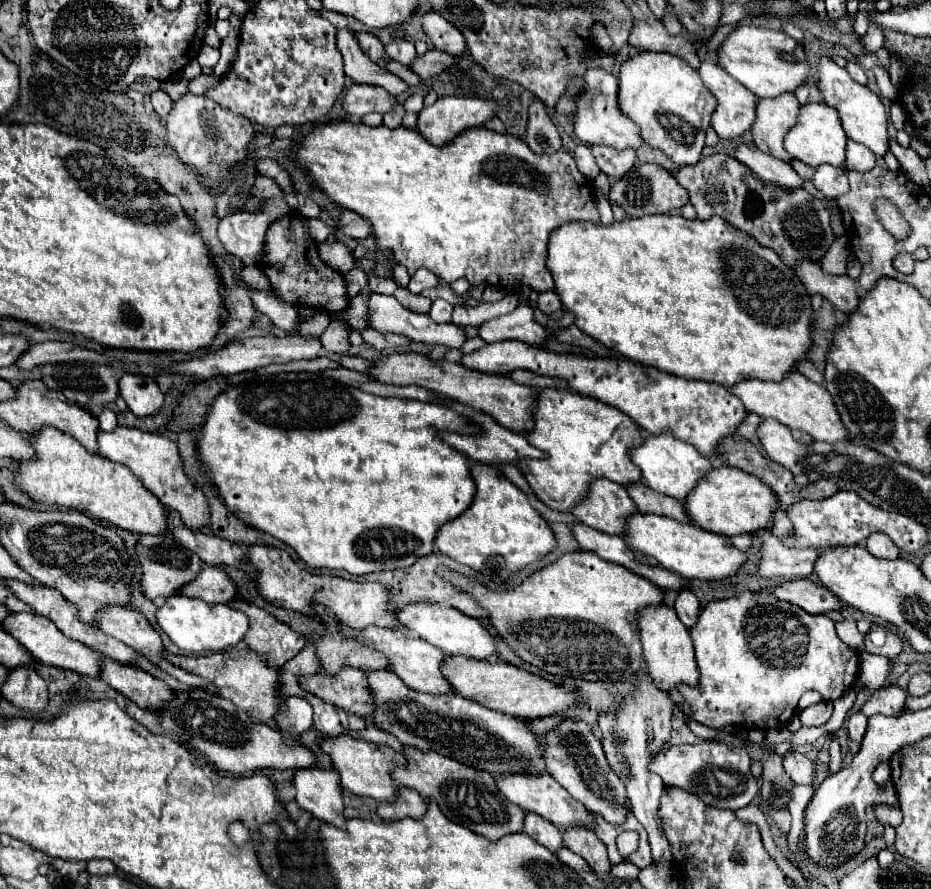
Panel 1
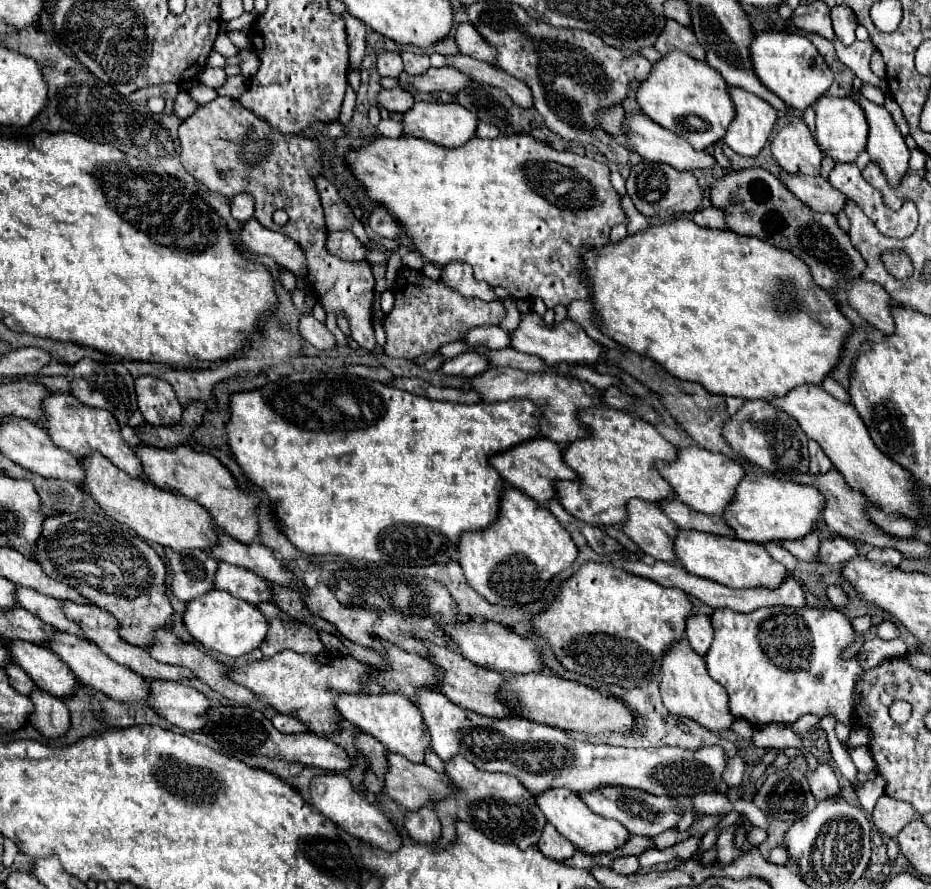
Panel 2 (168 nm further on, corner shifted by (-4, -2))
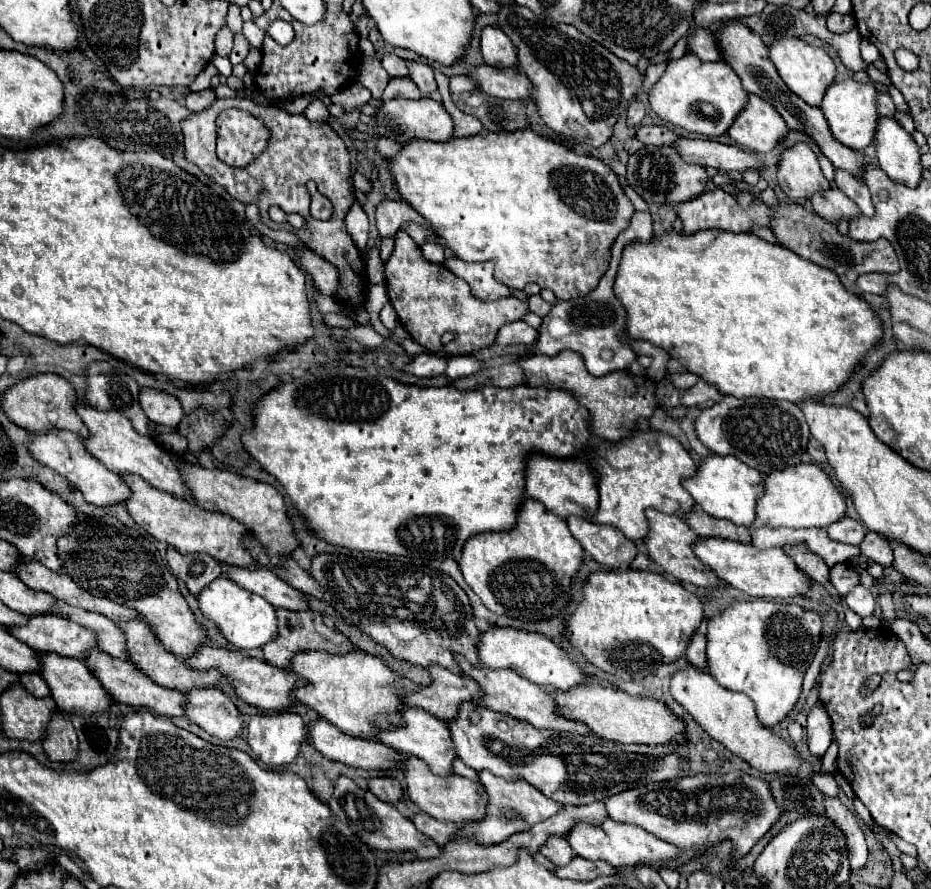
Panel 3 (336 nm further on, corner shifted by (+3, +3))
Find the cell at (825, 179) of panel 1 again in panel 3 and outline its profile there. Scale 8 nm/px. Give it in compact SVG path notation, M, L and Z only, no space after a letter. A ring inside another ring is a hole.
M837 170L835 174L835 186L847 196L851 198L865 216L873 216L875 214L875 208L873 208L873 202L871 202L871 194L869 194L869 188L865 182L853 178L849 172L841 172Z

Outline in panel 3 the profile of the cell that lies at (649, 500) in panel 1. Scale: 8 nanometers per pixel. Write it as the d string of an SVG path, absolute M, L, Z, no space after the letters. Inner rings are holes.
M693 510L685 514L685 522L701 536L701 538L725 538L749 544L749 530L745 526L735 526L733 522L725 522L721 518L713 518L709 514L703 514L703 510Z

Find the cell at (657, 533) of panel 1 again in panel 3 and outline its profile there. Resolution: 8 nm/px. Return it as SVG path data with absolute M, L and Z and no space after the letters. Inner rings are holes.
M701 538L701 542L697 542L693 548L699 560L705 562L705 566L709 566L723 582L755 598L805 596L811 586L811 578L801 572L781 548L757 550L753 544L729 542L723 538Z

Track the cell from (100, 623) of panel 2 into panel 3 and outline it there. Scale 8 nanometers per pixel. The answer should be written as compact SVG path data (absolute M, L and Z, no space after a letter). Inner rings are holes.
M143 620L119 622L119 628L127 634L127 648L129 648L129 654L131 654L131 662L133 662L135 666L139 666L143 672L147 672L157 684L187 694L187 692L193 690L193 688L211 688L211 686L217 686L217 684L223 680L223 674L221 674L221 672L217 672L217 670L209 670L209 672L193 670L193 668L185 662L185 658L181 658L181 656L169 652L169 650L159 642L159 638L155 636L153 628L151 628L147 622L143 622Z

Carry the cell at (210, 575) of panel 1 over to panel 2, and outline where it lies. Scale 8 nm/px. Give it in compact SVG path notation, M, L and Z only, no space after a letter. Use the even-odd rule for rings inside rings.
M220 563L216 577L214 577L214 589L228 591L232 597L244 599L248 603L260 603L270 601L270 583L266 579L260 579L252 571L244 571L236 565Z

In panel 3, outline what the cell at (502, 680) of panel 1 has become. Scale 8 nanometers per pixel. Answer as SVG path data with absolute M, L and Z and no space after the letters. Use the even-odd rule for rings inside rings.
M601 684L579 686L573 694L555 694L561 712L569 718L585 722L595 736L613 740L619 744L679 744L685 740L685 722L677 718L663 702L653 698L641 698L621 692L619 688L607 688Z

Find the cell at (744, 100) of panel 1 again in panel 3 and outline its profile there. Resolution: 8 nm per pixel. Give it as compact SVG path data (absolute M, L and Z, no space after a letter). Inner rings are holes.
M751 94L749 106L737 116L737 122L733 122L727 134L751 152L771 152L785 142L789 128L769 102Z

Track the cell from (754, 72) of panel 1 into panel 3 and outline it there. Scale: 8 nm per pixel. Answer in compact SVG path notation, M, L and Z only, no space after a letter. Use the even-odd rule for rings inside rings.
M781 38L781 42L775 42L769 48L769 58L777 66L777 72L781 74L781 78L785 80L791 92L803 98L809 106L821 106L823 94L833 84L835 78L835 64L823 48L811 46L801 38Z

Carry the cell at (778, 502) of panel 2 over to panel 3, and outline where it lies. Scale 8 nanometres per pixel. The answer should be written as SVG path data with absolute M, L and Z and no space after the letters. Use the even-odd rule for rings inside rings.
M799 464L765 476L765 494L757 502L755 526L787 526L787 528L811 528L829 526L845 516L845 496L831 478L817 464Z

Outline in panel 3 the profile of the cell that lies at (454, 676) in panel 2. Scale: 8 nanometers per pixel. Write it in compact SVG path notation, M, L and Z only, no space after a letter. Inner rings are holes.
M478 667L475 674L475 682L477 682L480 688L485 690L485 698L481 700L481 706L493 710L493 712L503 712L515 720L523 720L523 722L529 722L533 728L537 730L555 730L555 732L575 732L575 734L591 734L591 730L583 724L583 722L577 722L577 720L571 720L571 718L565 718L555 702L555 698L541 686L521 678L519 674L515 674L513 670L509 669L497 669L491 670L487 667Z

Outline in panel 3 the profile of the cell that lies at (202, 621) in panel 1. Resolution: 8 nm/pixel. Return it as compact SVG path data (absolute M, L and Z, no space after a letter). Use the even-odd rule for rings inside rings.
M219 576L209 586L205 586L205 590L197 598L199 598L199 608L203 616L213 620L223 632L223 636L227 638L227 642L235 644L237 648L259 648L275 640L279 634L275 608L265 598L235 584L231 578Z

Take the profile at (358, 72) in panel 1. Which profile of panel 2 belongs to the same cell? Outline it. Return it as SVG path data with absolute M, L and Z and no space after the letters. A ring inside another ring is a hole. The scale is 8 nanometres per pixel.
M430 67L424 75L408 75L400 73L398 83L402 89L414 87L418 93L434 93L434 91L448 91L456 93L458 89L464 89L470 83L470 77L452 69L452 67Z

